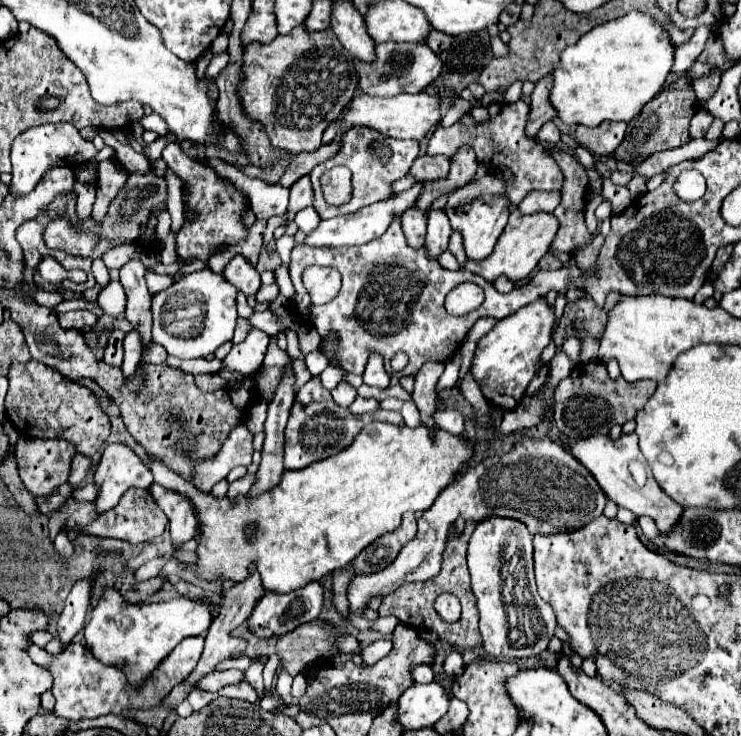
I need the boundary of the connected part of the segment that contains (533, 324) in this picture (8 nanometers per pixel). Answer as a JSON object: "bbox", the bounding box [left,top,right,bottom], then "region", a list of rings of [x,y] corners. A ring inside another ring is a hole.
{"bbox":[471,299,553,411],"region":[[[537,299],[535,303],[501,319],[487,335],[479,339],[473,355],[471,375],[493,407],[511,411],[521,403],[529,381],[535,375],[541,351],[551,341],[551,325],[553,307],[547,307],[547,299]]]}

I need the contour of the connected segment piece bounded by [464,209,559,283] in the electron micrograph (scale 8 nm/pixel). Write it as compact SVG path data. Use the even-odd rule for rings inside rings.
M517 209L509 215L509 223L505 227L505 231L501 233L499 241L495 243L493 253L483 259L483 261L468 260L464 269L481 275L483 279L487 279L489 283L493 283L499 275L505 275L509 281L523 281L539 263L539 259L549 251L549 245L555 237L559 229L557 219L553 217L553 213L535 213L535 215L521 215Z

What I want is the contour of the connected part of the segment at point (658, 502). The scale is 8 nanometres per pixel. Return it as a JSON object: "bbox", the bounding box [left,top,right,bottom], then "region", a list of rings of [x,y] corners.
{"bbox":[561,433,683,533],"region":[[[621,433],[621,437],[617,441],[613,441],[609,435],[593,435],[589,439],[577,439],[573,443],[561,441],[561,445],[569,453],[573,453],[573,457],[579,463],[583,463],[583,467],[587,471],[591,471],[591,475],[601,485],[607,499],[617,503],[617,507],[625,507],[637,517],[641,517],[641,515],[651,517],[657,523],[657,529],[661,533],[669,533],[671,527],[681,517],[683,507],[659,489],[659,485],[651,473],[651,467],[639,449],[635,433],[629,433],[629,435]]]}

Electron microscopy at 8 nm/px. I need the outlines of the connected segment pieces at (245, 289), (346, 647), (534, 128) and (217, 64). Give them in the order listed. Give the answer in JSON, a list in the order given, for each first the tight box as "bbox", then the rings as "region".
[{"bbox":[221,255,261,295],"region":[[[241,255],[233,257],[221,271],[221,275],[225,277],[225,281],[229,281],[231,285],[235,285],[241,293],[245,295],[255,295],[261,287],[261,279],[259,273],[255,271],[253,265],[249,265]]]},{"bbox":[336,635,359,654],"region":[[[349,635],[347,637],[339,637],[336,639],[336,641],[337,647],[341,653],[353,654],[359,647],[359,642],[352,635]]]},{"bbox":[525,77,555,139],"region":[[[545,77],[535,85],[529,103],[529,123],[525,125],[525,135],[529,135],[529,139],[537,139],[539,129],[555,117],[555,109],[549,103],[549,91],[551,91],[551,77]]]},{"bbox":[205,53,229,79],"region":[[[227,53],[215,55],[215,57],[211,59],[211,63],[209,63],[209,67],[207,67],[205,77],[207,77],[207,79],[215,79],[215,77],[217,77],[217,75],[219,75],[219,73],[225,69],[227,61],[229,61],[229,55],[227,55]]]}]

